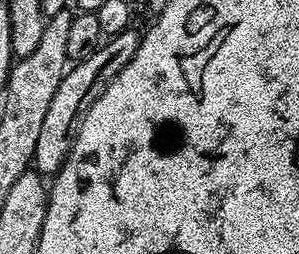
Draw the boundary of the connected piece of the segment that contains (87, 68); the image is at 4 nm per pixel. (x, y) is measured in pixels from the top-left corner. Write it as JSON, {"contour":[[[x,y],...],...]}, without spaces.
{"contour":[[[132,27],[106,43],[100,44],[98,49],[85,60],[72,64],[63,74],[61,83],[57,87],[57,95],[53,95],[53,103],[49,103],[49,111],[45,111],[45,120],[41,122],[41,131],[37,134],[37,147],[33,168],[40,175],[54,175],[65,163],[75,142],[75,132],[79,129],[79,122],[93,107],[96,99],[103,94],[105,87],[119,72],[133,59],[139,46],[140,30]]]}

